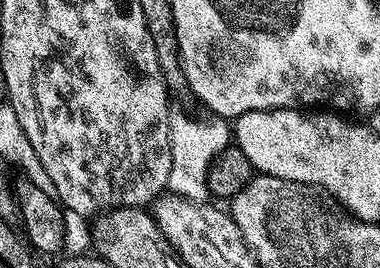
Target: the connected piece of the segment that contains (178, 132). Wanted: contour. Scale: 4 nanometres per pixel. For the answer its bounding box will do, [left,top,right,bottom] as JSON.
[167,105,233,200]

